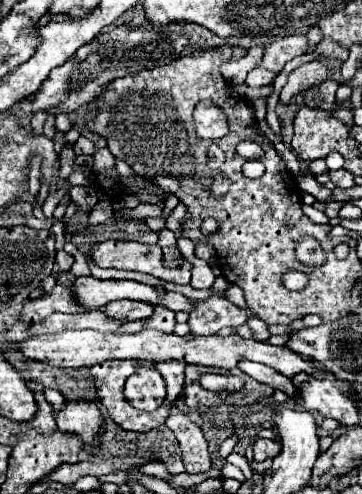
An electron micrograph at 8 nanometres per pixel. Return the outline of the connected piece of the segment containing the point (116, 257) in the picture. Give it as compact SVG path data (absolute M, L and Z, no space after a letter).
M103 241L91 245L89 257L97 267L103 269L125 269L125 271L139 271L149 273L157 279L189 285L191 271L183 268L165 269L161 265L161 247L159 245L143 245L137 241Z

